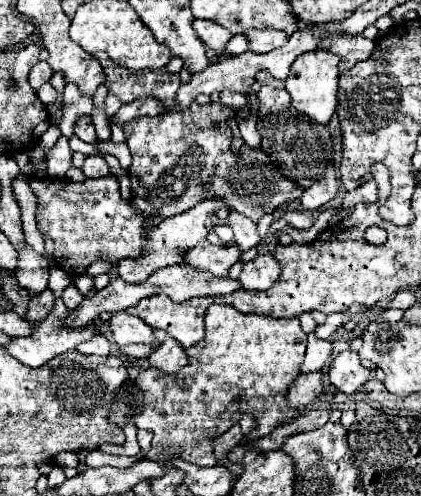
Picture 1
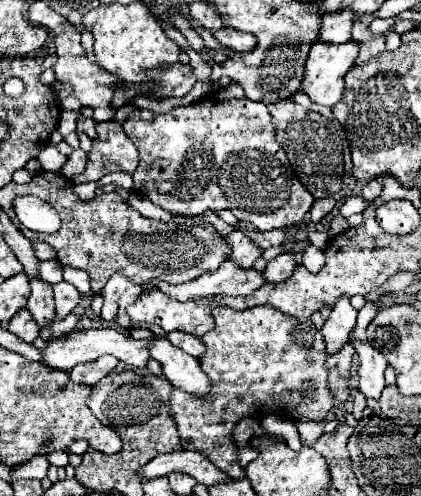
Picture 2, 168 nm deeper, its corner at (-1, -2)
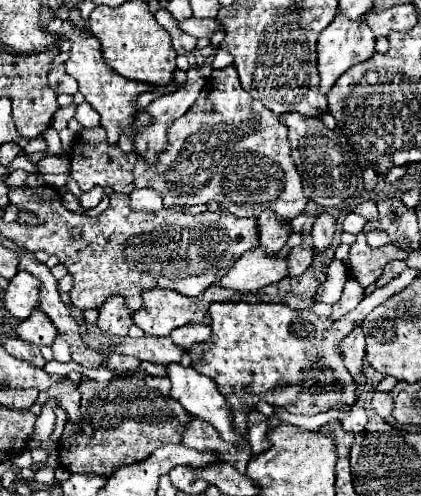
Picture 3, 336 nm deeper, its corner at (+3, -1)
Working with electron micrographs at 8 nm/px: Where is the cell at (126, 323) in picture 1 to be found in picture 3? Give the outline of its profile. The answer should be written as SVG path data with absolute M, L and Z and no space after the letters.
M169 364L167 370L169 370L169 380L171 380L171 384L173 384L171 396L173 396L177 402L181 402L181 406L183 406L189 414L199 416L201 420L207 420L209 424L213 424L225 442L231 442L231 444L237 444L237 446L239 446L241 442L247 442L247 436L245 436L245 434L237 434L237 432L235 432L235 428L233 428L233 416L231 416L231 406L229 406L227 400L221 396L221 392L217 390L217 384L215 384L211 378L199 374L199 372L197 372L195 368L191 368L191 366L185 368L185 366L181 366L181 364Z

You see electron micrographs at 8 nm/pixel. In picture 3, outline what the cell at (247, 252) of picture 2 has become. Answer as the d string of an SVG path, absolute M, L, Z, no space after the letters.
M265 210L259 216L259 246L263 246L267 254L279 252L289 236L291 222L277 222L277 214L273 214L273 210Z

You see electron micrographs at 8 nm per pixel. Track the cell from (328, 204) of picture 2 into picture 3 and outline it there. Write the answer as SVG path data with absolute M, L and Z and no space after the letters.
M321 214L311 230L311 238L313 238L313 246L317 248L317 252L325 252L331 248L331 242L333 242L333 236L335 236L335 216L331 214Z

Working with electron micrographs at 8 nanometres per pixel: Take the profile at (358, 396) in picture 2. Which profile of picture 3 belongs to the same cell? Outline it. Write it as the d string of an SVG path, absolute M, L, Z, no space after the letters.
M353 404L347 418L341 422L341 428L345 430L351 430L353 434L359 434L367 424L367 412L359 406L359 404Z

